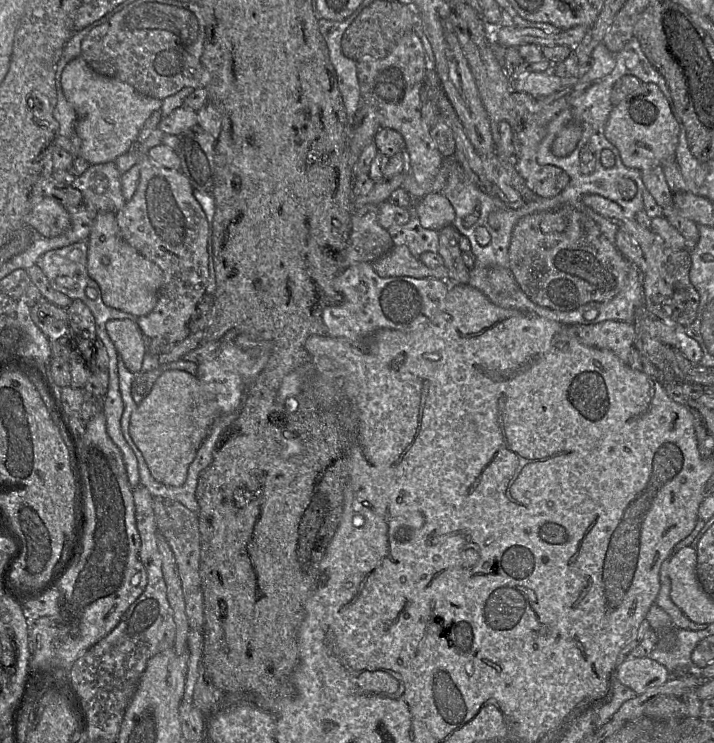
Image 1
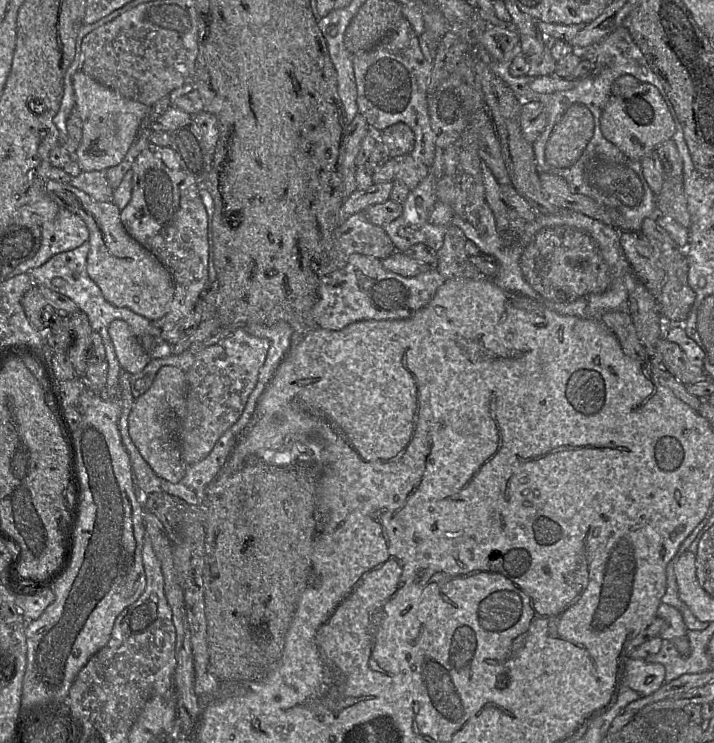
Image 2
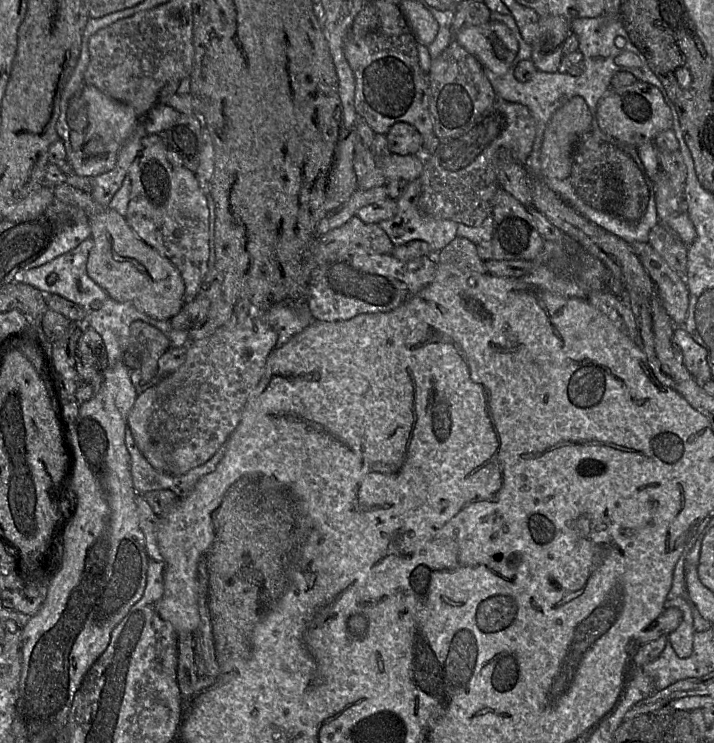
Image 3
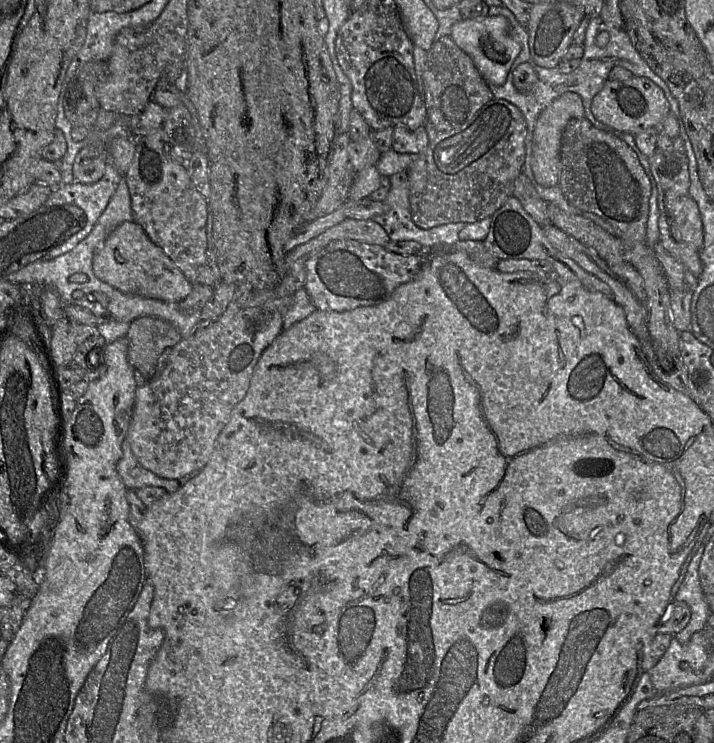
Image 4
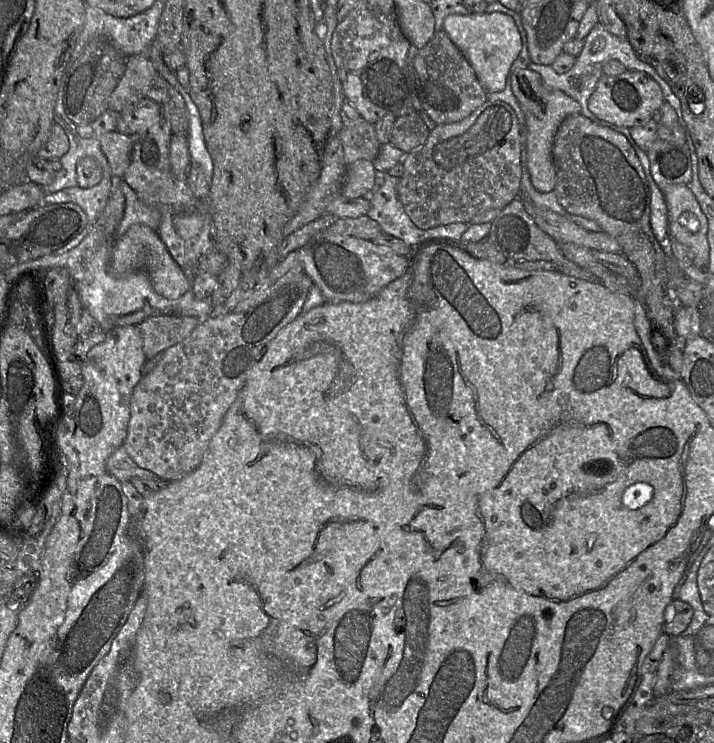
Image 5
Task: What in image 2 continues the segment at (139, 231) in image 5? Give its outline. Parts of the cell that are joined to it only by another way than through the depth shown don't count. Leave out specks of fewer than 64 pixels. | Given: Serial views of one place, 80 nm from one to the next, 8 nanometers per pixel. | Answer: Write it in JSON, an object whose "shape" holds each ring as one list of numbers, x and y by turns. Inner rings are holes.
{"shape":[[47,180,45,194,59,207,80,216,88,231,90,249,87,273,100,288,104,299,117,308,128,308,155,321,165,316,174,295,174,284,167,268,147,249,136,242,121,223,121,210,112,202,97,202,85,192,68,184]]}

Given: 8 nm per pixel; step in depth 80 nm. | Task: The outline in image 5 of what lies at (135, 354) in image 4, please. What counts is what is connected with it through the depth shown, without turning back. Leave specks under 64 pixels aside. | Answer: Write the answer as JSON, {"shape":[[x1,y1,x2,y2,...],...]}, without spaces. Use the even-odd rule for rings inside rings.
{"shape":[[154,315,138,324,147,360,163,353,190,335,201,321,191,316]]}

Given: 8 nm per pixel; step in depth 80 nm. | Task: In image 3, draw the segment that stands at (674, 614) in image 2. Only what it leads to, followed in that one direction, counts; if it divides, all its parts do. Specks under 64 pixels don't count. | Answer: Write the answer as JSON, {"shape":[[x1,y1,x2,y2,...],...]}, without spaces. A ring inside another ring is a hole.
{"shape":[[683,597,666,600,664,605,665,608,677,607,683,613,682,622,677,629,667,635,667,638,677,656,680,658,688,658,692,654,693,635,695,633,692,609]]}

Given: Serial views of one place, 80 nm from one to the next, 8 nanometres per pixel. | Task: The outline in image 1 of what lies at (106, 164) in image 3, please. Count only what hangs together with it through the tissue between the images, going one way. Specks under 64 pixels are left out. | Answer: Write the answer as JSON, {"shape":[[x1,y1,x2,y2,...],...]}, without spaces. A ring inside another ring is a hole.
{"shape":[[82,56,70,61,61,75,66,100,77,115,76,132,82,140,79,157,90,165,115,160,128,152,150,115,161,109,162,101,138,93,131,85,94,72]]}

